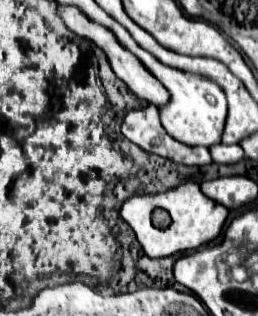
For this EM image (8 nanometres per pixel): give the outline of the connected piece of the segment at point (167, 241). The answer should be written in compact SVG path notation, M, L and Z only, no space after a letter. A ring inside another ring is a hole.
M185 182L173 190L167 190L163 194L155 194L155 196L133 196L127 202L123 202L123 206L121 206L121 218L135 230L137 240L149 258L175 256L185 250L197 250L197 248L209 244L211 240L215 240L221 234L227 216L229 216L229 210L225 206L209 200L195 182ZM155 208L167 210L171 214L173 222L167 230L159 230L151 224L151 212Z

